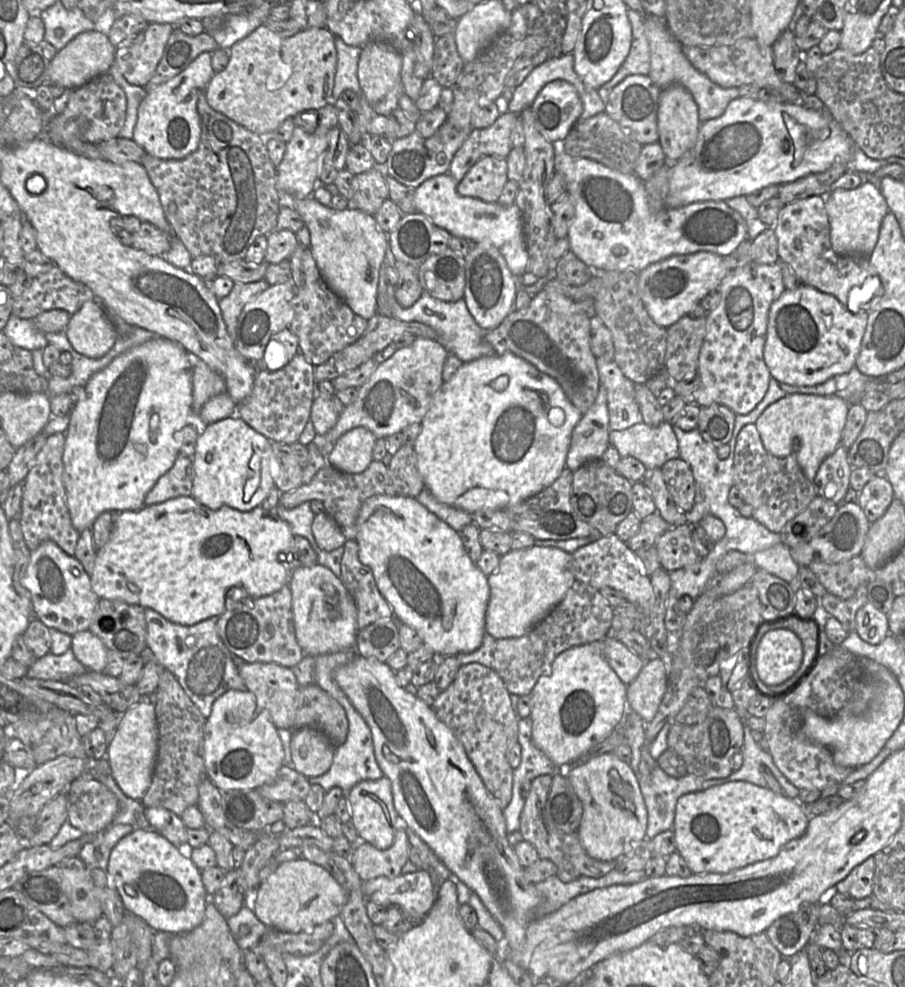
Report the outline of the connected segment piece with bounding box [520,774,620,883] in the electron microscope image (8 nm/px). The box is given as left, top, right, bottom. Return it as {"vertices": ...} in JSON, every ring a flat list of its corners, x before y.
{"vertices":[[549,774,536,777,531,783,530,794,526,798,521,813,520,832,524,840,531,843,538,851,540,859,551,860,557,866,558,878,567,883,579,877,599,878,618,867,620,859,600,861,590,857,585,851,577,832,566,834,550,826,545,818,545,805,553,782]]}

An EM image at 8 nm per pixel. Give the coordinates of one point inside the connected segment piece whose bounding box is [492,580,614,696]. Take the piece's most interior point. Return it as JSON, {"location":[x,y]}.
{"location":[583,616]}

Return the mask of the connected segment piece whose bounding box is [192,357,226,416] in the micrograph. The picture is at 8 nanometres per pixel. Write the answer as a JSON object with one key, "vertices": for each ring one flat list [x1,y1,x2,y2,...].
{"vertices":[[197,357,192,358,192,386,192,414,197,416,210,398,226,392,224,378]]}

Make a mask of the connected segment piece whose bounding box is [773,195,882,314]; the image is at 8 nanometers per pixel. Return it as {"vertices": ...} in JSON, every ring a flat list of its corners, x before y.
{"vertices":[[814,195,785,204,773,230,777,237,779,260,792,269,801,284,835,296,853,314,867,312,870,302,881,295,882,284,869,258,841,256,832,249,825,196]]}

